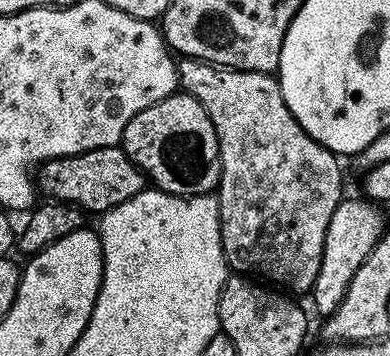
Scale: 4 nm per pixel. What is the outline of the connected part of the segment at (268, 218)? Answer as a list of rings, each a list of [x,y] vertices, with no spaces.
[[[190,58],[180,59],[178,66],[179,88],[205,106],[217,130],[221,154],[221,178],[217,189],[219,225],[228,269],[250,274],[263,282],[272,280],[275,284],[284,284],[291,294],[310,293],[321,270],[329,218],[333,218],[333,210],[337,210],[339,201],[345,196],[340,157],[317,143],[301,127],[289,110],[274,75],[242,72],[240,68],[220,68],[217,64]]]

